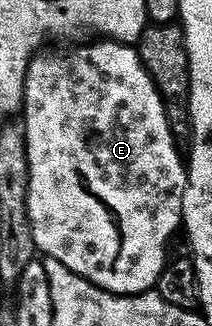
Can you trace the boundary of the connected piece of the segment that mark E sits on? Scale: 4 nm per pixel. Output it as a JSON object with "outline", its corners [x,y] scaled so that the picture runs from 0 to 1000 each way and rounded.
{"outline":[[[448,117],[425,129],[321,147],[335,147],[321,160],[222,160],[226,153],[170,160],[118,227],[99,377],[118,399],[137,485],[127,653],[137,706],[156,706],[156,742],[217,794],[264,798],[325,816],[344,840],[382,840],[382,853],[439,865],[462,883],[491,883],[500,896],[538,896],[547,908],[637,908],[656,896],[717,893],[745,874],[769,822],[797,807],[788,733],[825,709],[835,715],[849,709],[863,681],[863,589],[882,580],[868,482],[844,482],[844,466],[825,457],[835,433],[807,411],[788,344],[769,331],[769,304],[750,298],[731,258],[675,209],[651,156],[623,138],[566,135],[552,123]]]}

